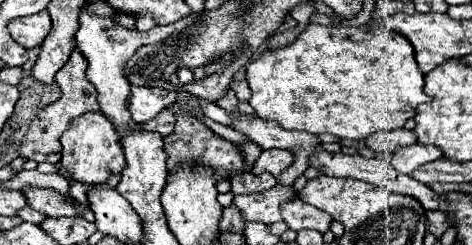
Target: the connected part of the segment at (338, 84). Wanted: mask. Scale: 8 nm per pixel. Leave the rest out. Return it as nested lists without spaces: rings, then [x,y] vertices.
[[[308,24],[306,30],[286,48],[276,48],[276,50],[266,50],[256,62],[248,64],[246,68],[246,78],[248,78],[248,86],[252,90],[252,98],[250,98],[250,106],[256,110],[256,114],[262,120],[276,120],[282,128],[286,130],[304,130],[310,134],[334,134],[338,138],[350,138],[350,140],[364,140],[366,136],[380,132],[380,130],[396,130],[402,128],[406,124],[406,120],[414,118],[416,114],[416,106],[422,102],[428,102],[430,98],[424,94],[424,74],[420,72],[416,60],[414,60],[414,48],[412,44],[396,30],[390,28],[376,28],[380,32],[370,32],[370,26],[348,26],[348,24],[340,24],[340,26],[318,26],[318,24]]]

